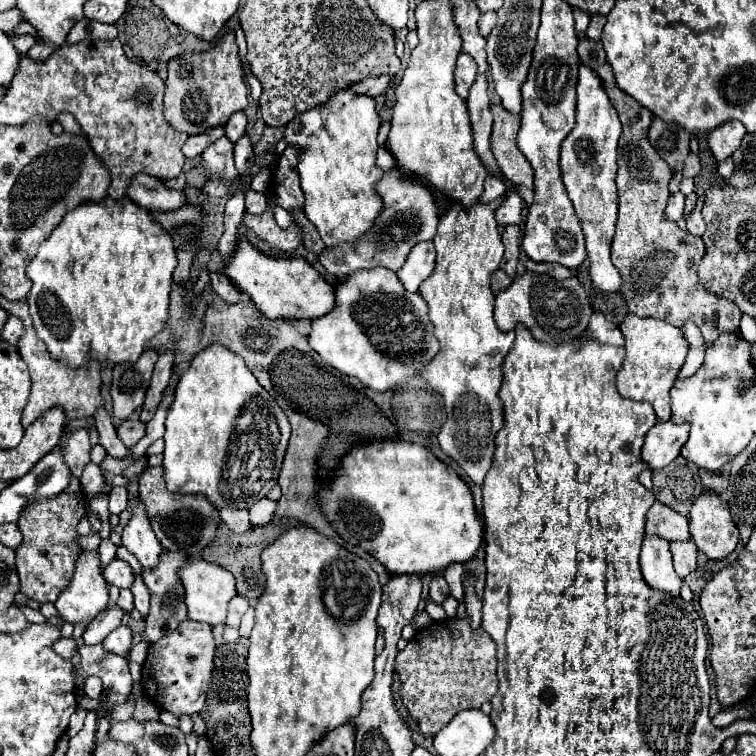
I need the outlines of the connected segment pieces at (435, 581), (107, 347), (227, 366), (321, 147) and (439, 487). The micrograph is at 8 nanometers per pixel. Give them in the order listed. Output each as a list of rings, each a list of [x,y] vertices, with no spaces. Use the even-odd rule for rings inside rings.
[[[436,575],[432,577],[430,581],[430,599],[436,603],[436,605],[442,605],[444,599],[450,597],[450,589],[448,589],[448,583],[444,581],[442,575]]]
[[[128,197],[80,203],[56,225],[26,267],[26,275],[32,279],[26,301],[38,337],[46,343],[52,357],[66,361],[70,367],[80,367],[90,359],[110,363],[136,361],[144,345],[168,319],[172,271],[176,265],[172,235],[166,235],[166,229],[156,223],[152,211],[136,205]]]
[[[212,343],[192,359],[188,371],[178,379],[174,399],[166,413],[164,441],[166,449],[162,467],[166,473],[166,487],[172,493],[206,495],[218,509],[250,509],[278,483],[278,473],[290,441],[290,425],[278,403],[272,401],[268,391],[260,387],[252,371],[244,365],[242,357],[224,349],[220,343]]]
[[[348,89],[336,93],[332,101],[328,101],[328,105],[320,105],[312,111],[300,113],[296,119],[292,119],[286,125],[286,131],[284,131],[286,141],[290,145],[298,145],[304,149],[298,161],[300,185],[306,197],[304,213],[308,221],[318,229],[326,247],[336,247],[340,243],[356,245],[368,233],[368,229],[376,223],[378,215],[384,209],[384,201],[374,189],[374,185],[384,177],[384,171],[376,165],[378,127],[380,127],[380,117],[376,113],[374,99],[364,95],[354,95]]]
[[[374,441],[354,447],[340,463],[334,483],[320,489],[320,505],[330,525],[346,543],[362,547],[376,557],[392,575],[432,575],[448,569],[454,563],[468,563],[476,559],[484,541],[484,521],[480,519],[470,487],[458,473],[436,459],[432,451],[422,445],[406,441]]]

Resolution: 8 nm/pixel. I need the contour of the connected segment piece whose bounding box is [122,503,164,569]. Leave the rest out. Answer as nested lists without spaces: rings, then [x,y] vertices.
[[[140,503],[134,505],[130,523],[122,531],[122,545],[140,561],[142,569],[154,569],[162,555],[162,545],[148,525],[148,517]]]

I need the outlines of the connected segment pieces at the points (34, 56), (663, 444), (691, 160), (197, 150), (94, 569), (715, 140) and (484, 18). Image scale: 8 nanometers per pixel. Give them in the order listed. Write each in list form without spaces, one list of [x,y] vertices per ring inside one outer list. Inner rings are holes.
[[[36,43],[36,45],[28,51],[28,57],[30,57],[32,61],[46,61],[54,51],[56,51],[54,45],[42,45],[42,43]]]
[[[672,419],[658,421],[644,437],[642,461],[646,461],[650,469],[668,465],[680,455],[680,449],[688,439],[688,431],[690,431],[688,421],[682,423],[674,423]]]
[[[690,153],[684,161],[684,177],[696,177],[700,171],[700,159],[696,153]]]
[[[223,126],[212,127],[212,129],[208,129],[208,131],[200,133],[200,135],[190,135],[188,141],[186,141],[184,147],[182,147],[182,153],[184,153],[186,159],[194,159],[194,157],[202,155],[204,149],[206,149],[210,143],[214,143],[218,137],[224,135],[225,129]]]
[[[82,551],[76,559],[76,569],[70,585],[54,603],[58,613],[68,623],[90,623],[108,605],[108,585],[102,577],[98,551]]]
[[[726,121],[720,127],[716,127],[708,135],[708,145],[716,161],[724,161],[726,157],[730,157],[738,149],[744,133],[746,133],[746,127],[740,121]]]
[[[488,11],[488,13],[482,13],[482,15],[480,15],[478,27],[480,27],[480,33],[482,33],[484,37],[490,35],[490,31],[494,29],[494,25],[496,25],[496,13],[494,13],[494,11]]]

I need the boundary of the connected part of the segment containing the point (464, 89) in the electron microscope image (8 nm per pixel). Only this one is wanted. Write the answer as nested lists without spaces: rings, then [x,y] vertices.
[[[460,53],[456,59],[456,71],[454,71],[454,79],[456,79],[456,93],[466,99],[468,97],[468,89],[476,79],[476,63],[468,53]]]

